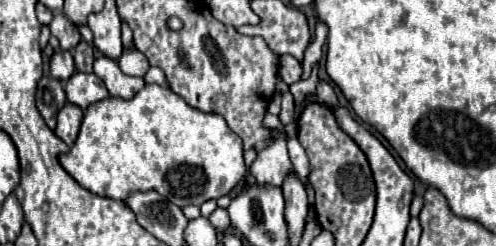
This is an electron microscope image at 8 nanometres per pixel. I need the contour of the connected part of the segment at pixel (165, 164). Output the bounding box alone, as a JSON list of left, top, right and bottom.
[59,84,247,208]

